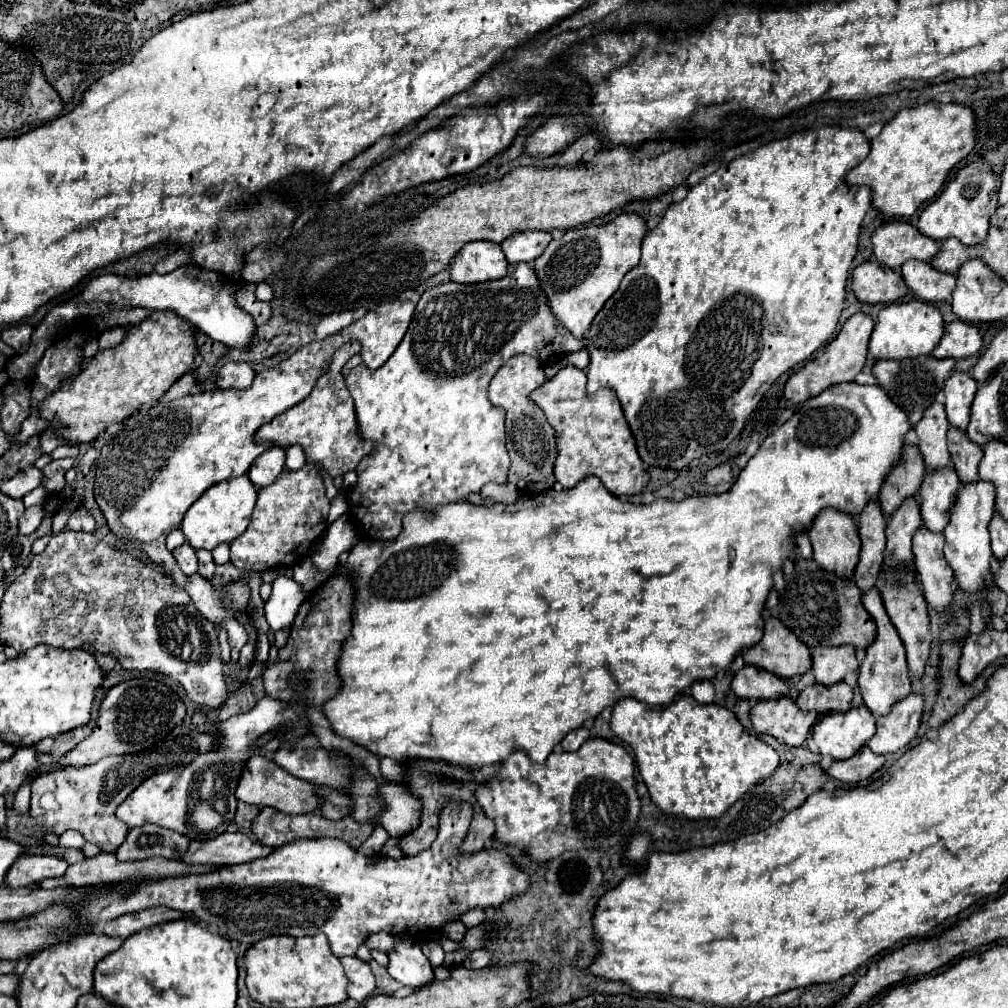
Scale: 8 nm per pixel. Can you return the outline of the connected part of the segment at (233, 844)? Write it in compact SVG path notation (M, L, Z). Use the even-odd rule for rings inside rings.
M225 832L211 840L195 840L191 842L183 862L187 864L245 864L257 858L265 858L273 852L273 848L253 842L249 836L241 832Z

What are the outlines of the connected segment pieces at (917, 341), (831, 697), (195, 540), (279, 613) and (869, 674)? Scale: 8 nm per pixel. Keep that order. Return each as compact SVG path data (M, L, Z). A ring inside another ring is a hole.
M911 300L903 304L889 304L879 312L875 330L869 340L869 352L877 360L903 360L915 356L929 356L943 336L941 312L921 300Z
M837 682L837 686L821 686L821 684L811 684L807 686L799 698L797 706L801 710L817 710L819 714L827 712L845 712L851 706L853 690L845 682Z
M247 474L241 478L231 478L229 482L215 484L189 508L189 512L185 514L185 518L181 522L181 530L187 538L187 542L195 550L199 550L199 548L213 550L215 546L219 546L223 542L235 540L237 536L241 536L247 530L251 512L255 508L255 500L257 500L257 490Z
M279 574L271 582L271 598L265 602L265 618L273 632L277 632L283 626L291 626L293 618L297 616L297 610L301 602L305 600L305 594L301 586L283 574Z
M875 588L863 592L861 598L865 610L871 614L871 618L877 624L877 636L873 640L873 644L867 648L865 660L859 666L859 688L861 688L861 696L865 700L865 706L875 714L875 716L885 716L891 712L891 706L897 704L899 700L907 698L911 694L911 680L909 680L909 668L907 668L907 658L905 658L905 648L903 642L895 630L895 626L891 624L885 606L881 602L881 596Z

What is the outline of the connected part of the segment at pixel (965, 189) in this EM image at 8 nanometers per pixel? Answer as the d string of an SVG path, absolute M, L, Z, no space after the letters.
M973 162L961 168L955 178L943 188L943 192L927 204L921 212L917 228L921 234L933 240L957 238L965 246L975 246L985 240L989 230L989 218L997 210L997 190L999 190L999 176L989 170L983 162Z

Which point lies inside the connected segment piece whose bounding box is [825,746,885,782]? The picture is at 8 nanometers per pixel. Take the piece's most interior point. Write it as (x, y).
(863, 764)

